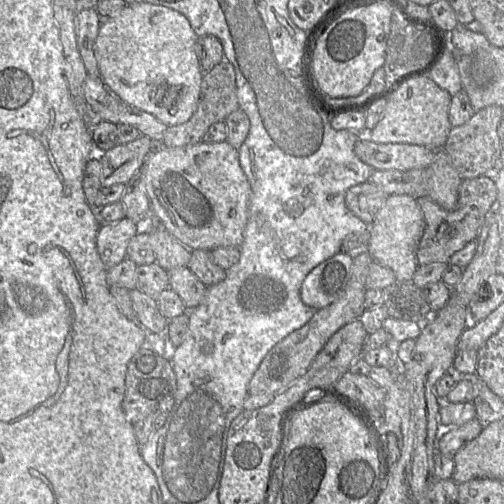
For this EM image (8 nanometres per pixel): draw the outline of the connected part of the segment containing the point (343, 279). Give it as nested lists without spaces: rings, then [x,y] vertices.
[[[340,251],[313,268],[300,289],[303,303],[317,311],[335,302],[351,277],[353,259],[353,253]]]

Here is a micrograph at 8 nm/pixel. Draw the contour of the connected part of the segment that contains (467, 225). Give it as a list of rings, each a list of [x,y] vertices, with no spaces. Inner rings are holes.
[[[479,176],[462,180],[458,189],[457,207],[453,211],[441,208],[428,196],[417,199],[425,219],[425,231],[417,248],[419,266],[433,262],[449,263],[451,256],[463,249],[469,242],[476,240],[485,216],[497,199],[497,188],[493,180]]]

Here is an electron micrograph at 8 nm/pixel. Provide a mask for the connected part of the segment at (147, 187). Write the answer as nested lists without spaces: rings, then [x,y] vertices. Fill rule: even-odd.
[[[227,141],[178,148],[153,149],[139,170],[144,190],[150,201],[150,214],[176,240],[193,250],[212,251],[218,247],[240,247],[248,222],[251,186],[239,162],[238,149]]]

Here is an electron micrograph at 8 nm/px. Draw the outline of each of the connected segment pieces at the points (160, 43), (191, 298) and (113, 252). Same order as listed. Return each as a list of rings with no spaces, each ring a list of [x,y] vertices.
[[[147,2],[128,3],[119,13],[104,18],[94,44],[102,81],[123,102],[155,116],[168,127],[187,122],[195,113],[204,72],[196,52],[198,35],[180,12]]]
[[[178,267],[167,271],[169,276],[169,289],[175,291],[186,309],[194,309],[203,301],[207,287],[189,269],[189,267]]]
[[[128,218],[100,226],[97,234],[97,249],[107,269],[127,258],[129,241],[139,233],[139,227]]]

